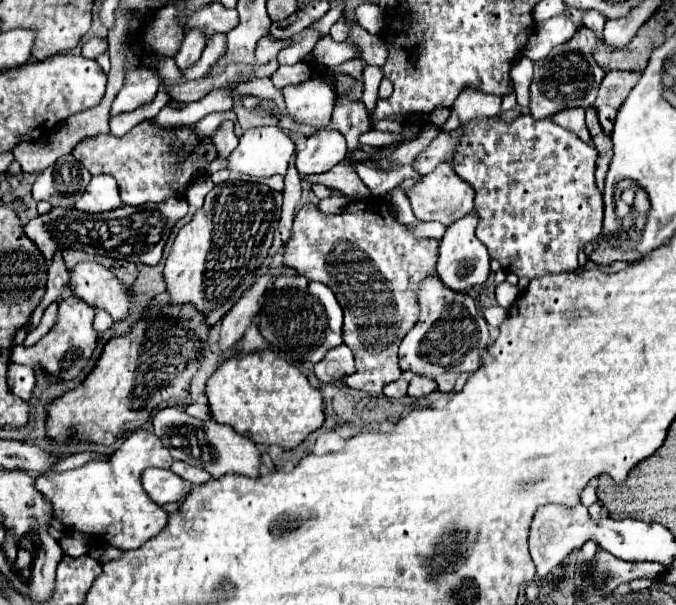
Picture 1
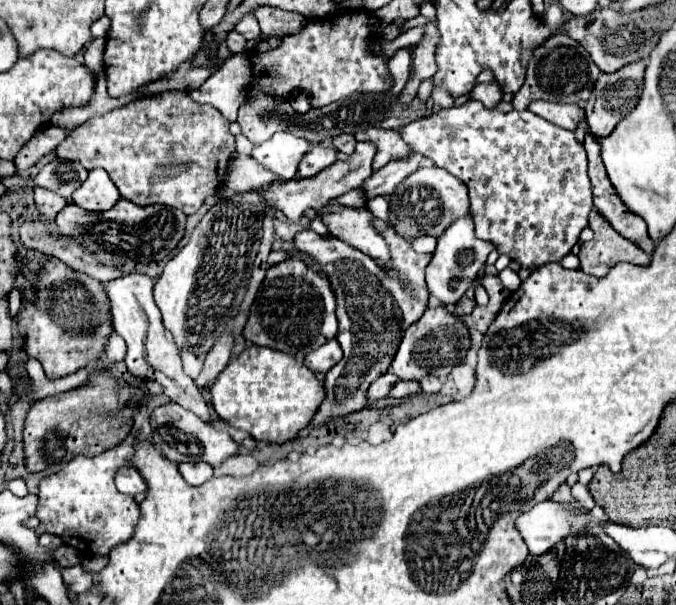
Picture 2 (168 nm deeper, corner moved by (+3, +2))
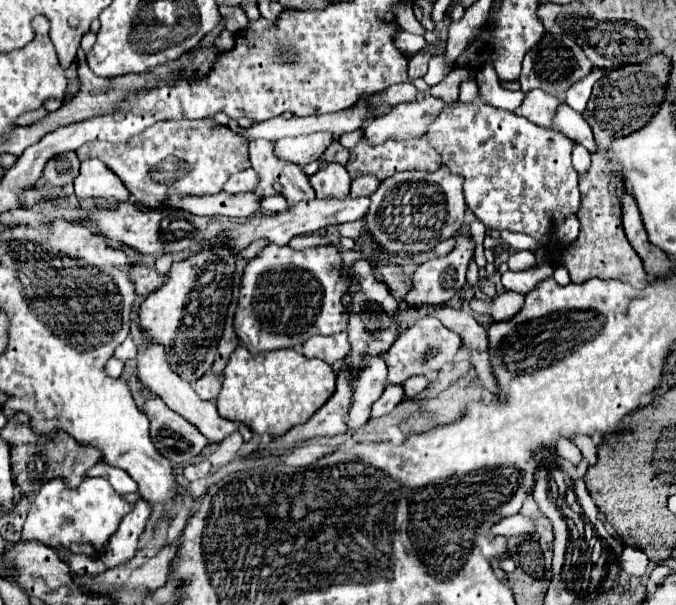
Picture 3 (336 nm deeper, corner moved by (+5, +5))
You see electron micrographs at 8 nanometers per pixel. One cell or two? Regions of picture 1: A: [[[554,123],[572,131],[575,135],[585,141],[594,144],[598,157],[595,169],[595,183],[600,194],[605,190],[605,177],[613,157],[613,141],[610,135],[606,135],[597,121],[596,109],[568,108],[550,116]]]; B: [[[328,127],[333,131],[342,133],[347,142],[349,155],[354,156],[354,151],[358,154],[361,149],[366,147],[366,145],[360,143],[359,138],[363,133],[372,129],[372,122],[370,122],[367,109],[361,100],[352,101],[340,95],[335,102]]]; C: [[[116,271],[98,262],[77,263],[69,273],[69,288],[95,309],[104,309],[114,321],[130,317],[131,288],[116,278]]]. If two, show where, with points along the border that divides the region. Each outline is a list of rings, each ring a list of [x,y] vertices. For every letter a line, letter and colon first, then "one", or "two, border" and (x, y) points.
A: two, border (585, 110), (584, 121), (591, 141)
B: one
C: one

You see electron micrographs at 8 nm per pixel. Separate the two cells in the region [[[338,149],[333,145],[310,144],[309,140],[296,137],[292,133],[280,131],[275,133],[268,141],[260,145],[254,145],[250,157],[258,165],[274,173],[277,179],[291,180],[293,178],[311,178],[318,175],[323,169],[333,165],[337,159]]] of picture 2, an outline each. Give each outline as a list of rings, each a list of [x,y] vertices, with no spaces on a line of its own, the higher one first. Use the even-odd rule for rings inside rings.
[[[280,131],[275,133],[268,141],[254,145],[250,157],[258,165],[274,173],[277,179],[291,180],[297,177],[296,173],[301,158],[310,148],[309,140]]]
[[[311,144],[311,148],[304,153],[298,165],[298,178],[311,178],[323,169],[333,165],[337,159],[338,149],[333,145]]]

